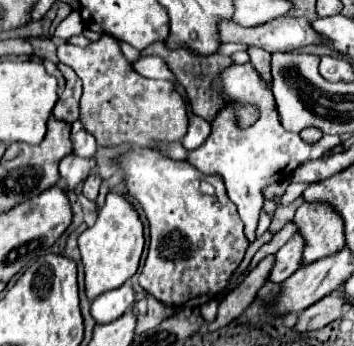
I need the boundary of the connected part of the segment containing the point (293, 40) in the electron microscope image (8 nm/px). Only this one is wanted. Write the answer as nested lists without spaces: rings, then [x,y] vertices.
[[[282,16],[258,28],[242,28],[234,22],[222,22],[220,36],[222,42],[242,42],[248,46],[258,46],[270,54],[290,52],[308,44],[318,44],[318,36],[314,36],[310,22],[306,18],[292,16]]]

